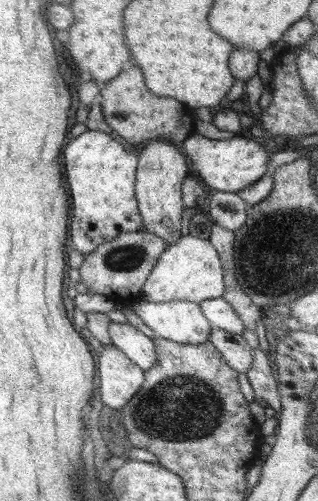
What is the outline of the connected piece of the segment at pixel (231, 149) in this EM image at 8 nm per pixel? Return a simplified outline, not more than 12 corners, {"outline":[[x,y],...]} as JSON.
{"outline":[[193,133],[181,152],[210,190],[236,193],[267,174],[260,141]]}

